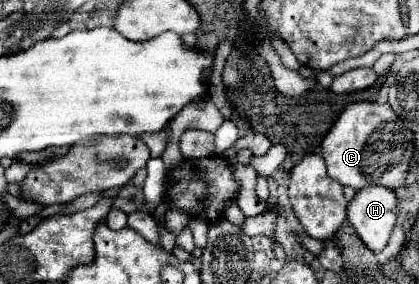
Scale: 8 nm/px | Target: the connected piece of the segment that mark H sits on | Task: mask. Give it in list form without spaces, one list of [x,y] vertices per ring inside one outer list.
[[[367,186],[357,190],[347,206],[347,218],[369,250],[381,252],[399,218],[399,204],[393,190]]]

